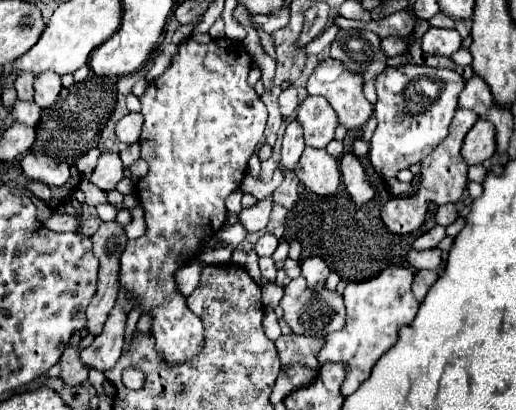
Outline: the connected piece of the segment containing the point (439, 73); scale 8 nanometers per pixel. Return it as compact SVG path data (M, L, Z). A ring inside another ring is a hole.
M405 64L399 68L387 68L377 76L377 130L371 138L371 150L369 160L373 168L381 176L397 176L399 170L409 168L413 164L419 164L445 136L451 124L451 118L457 108L457 98L465 86L465 80L461 74L447 70L447 68L429 68L429 66L417 66L417 64Z

